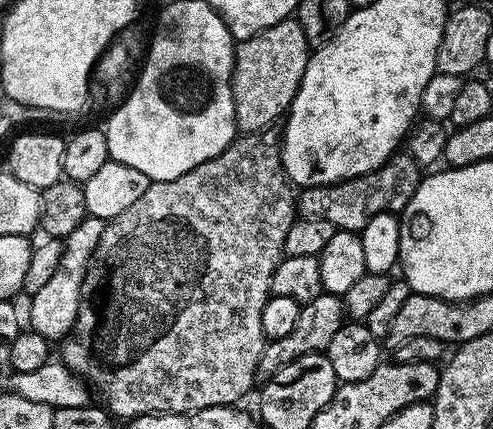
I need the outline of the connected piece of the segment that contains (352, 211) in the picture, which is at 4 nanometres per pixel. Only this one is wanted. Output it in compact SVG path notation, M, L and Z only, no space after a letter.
M395 155L368 175L353 177L335 185L317 185L301 190L296 197L296 209L301 216L312 219L328 219L335 230L361 231L372 219L381 213L401 214L412 199L420 180L420 166L409 155Z

